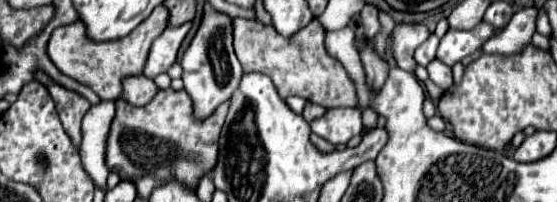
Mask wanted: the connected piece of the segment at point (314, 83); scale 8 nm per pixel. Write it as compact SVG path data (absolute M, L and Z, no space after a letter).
M234 18L234 50L244 72L264 72L276 84L282 98L302 96L324 108L348 108L358 106L352 80L344 72L344 66L334 60L324 48L324 28L312 20L308 28L284 38L272 26L264 26L256 20Z

